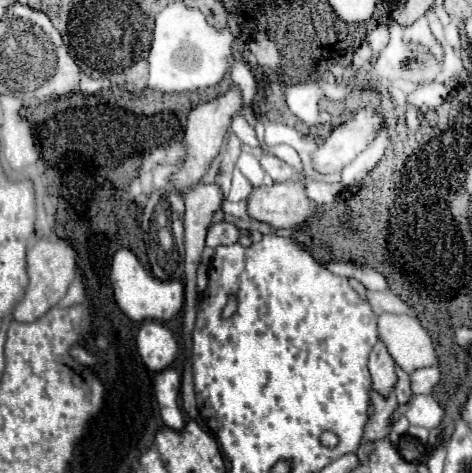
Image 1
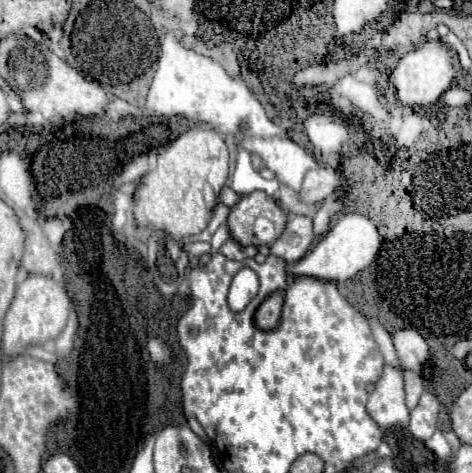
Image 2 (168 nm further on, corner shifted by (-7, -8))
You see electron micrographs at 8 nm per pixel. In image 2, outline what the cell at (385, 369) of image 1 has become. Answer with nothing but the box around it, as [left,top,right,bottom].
[367,364,409,428]

